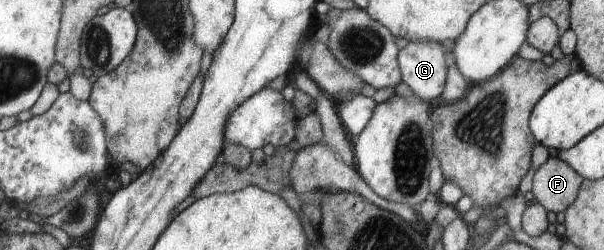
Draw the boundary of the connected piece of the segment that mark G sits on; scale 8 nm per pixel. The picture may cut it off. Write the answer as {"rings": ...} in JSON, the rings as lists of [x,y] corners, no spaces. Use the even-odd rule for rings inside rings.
{"rings":[[[410,42],[399,51],[397,58],[401,69],[401,80],[412,89],[416,96],[426,102],[436,102],[444,91],[447,78],[444,52],[447,49],[447,45],[438,42]]]}

